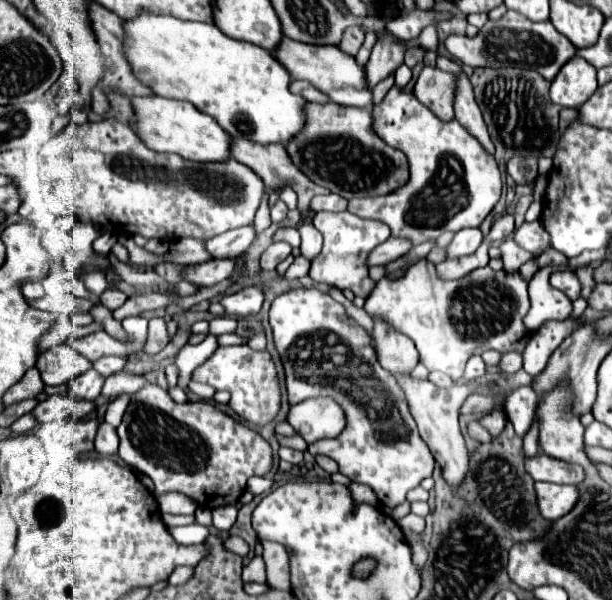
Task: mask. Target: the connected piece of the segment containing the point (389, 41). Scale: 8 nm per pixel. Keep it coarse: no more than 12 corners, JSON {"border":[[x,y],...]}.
{"border":[[388,28],[370,52],[366,78],[376,86],[392,74],[408,48],[426,48],[418,38],[400,40]]}

